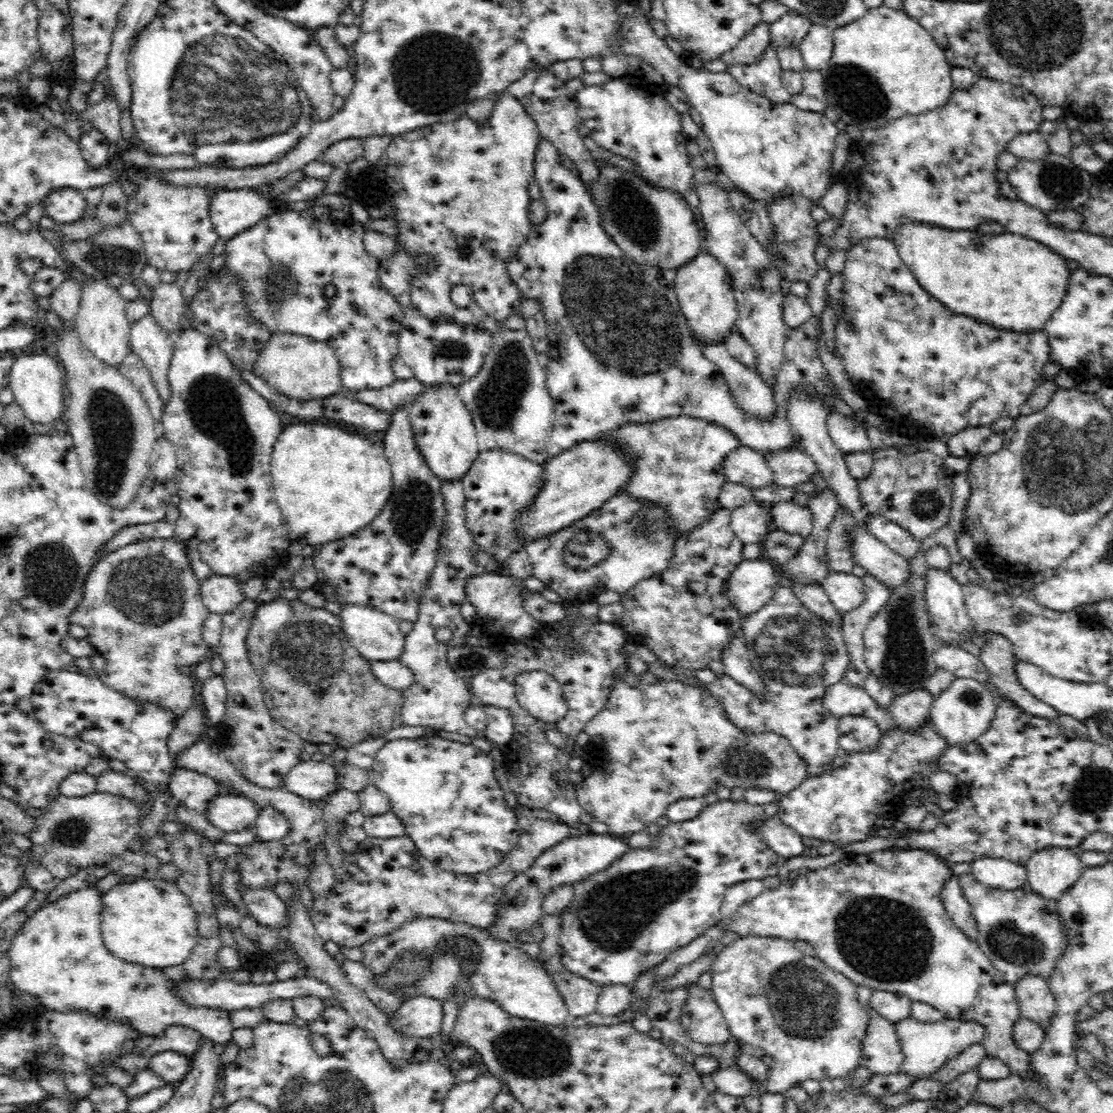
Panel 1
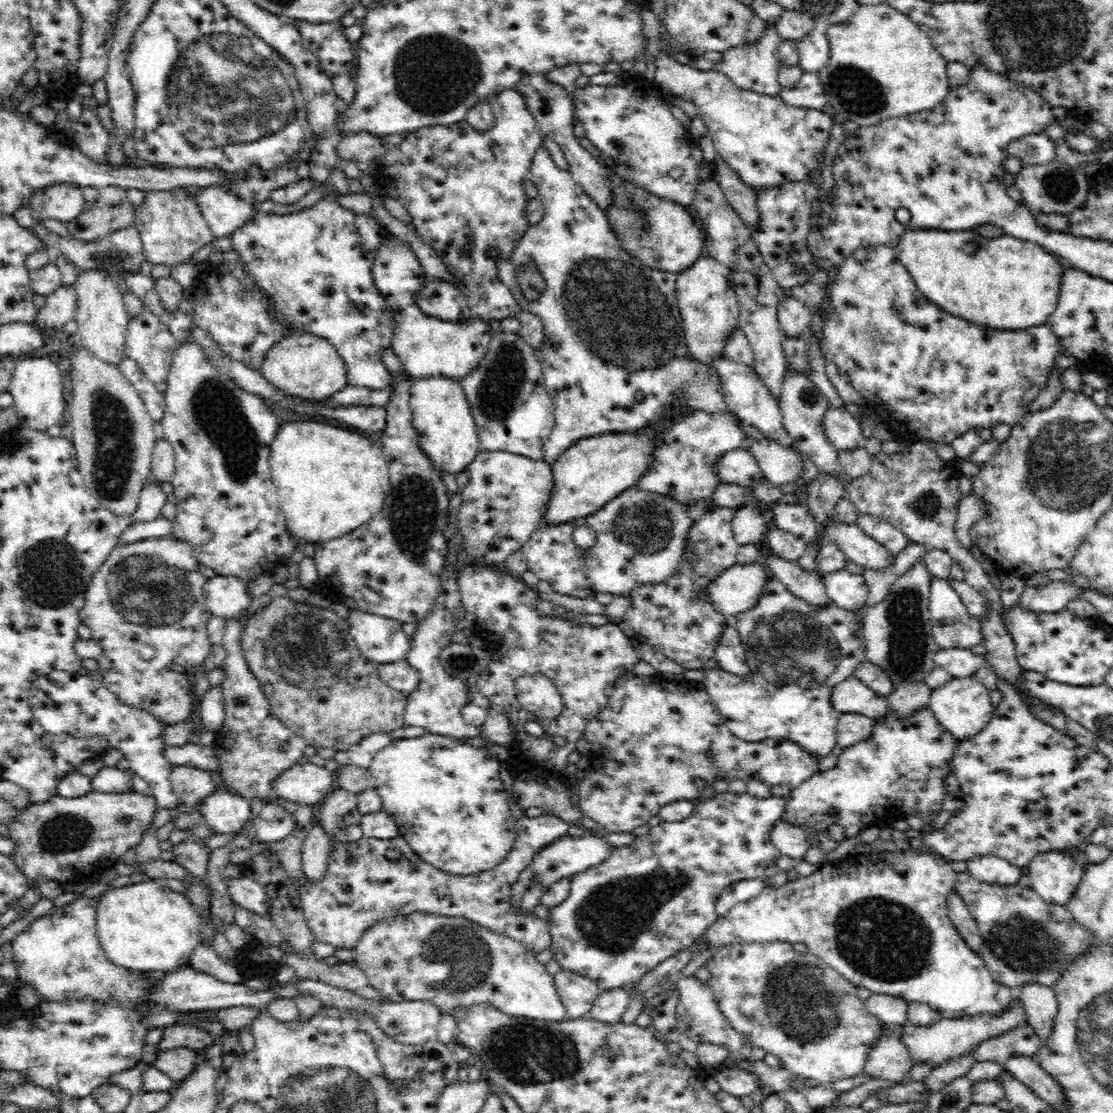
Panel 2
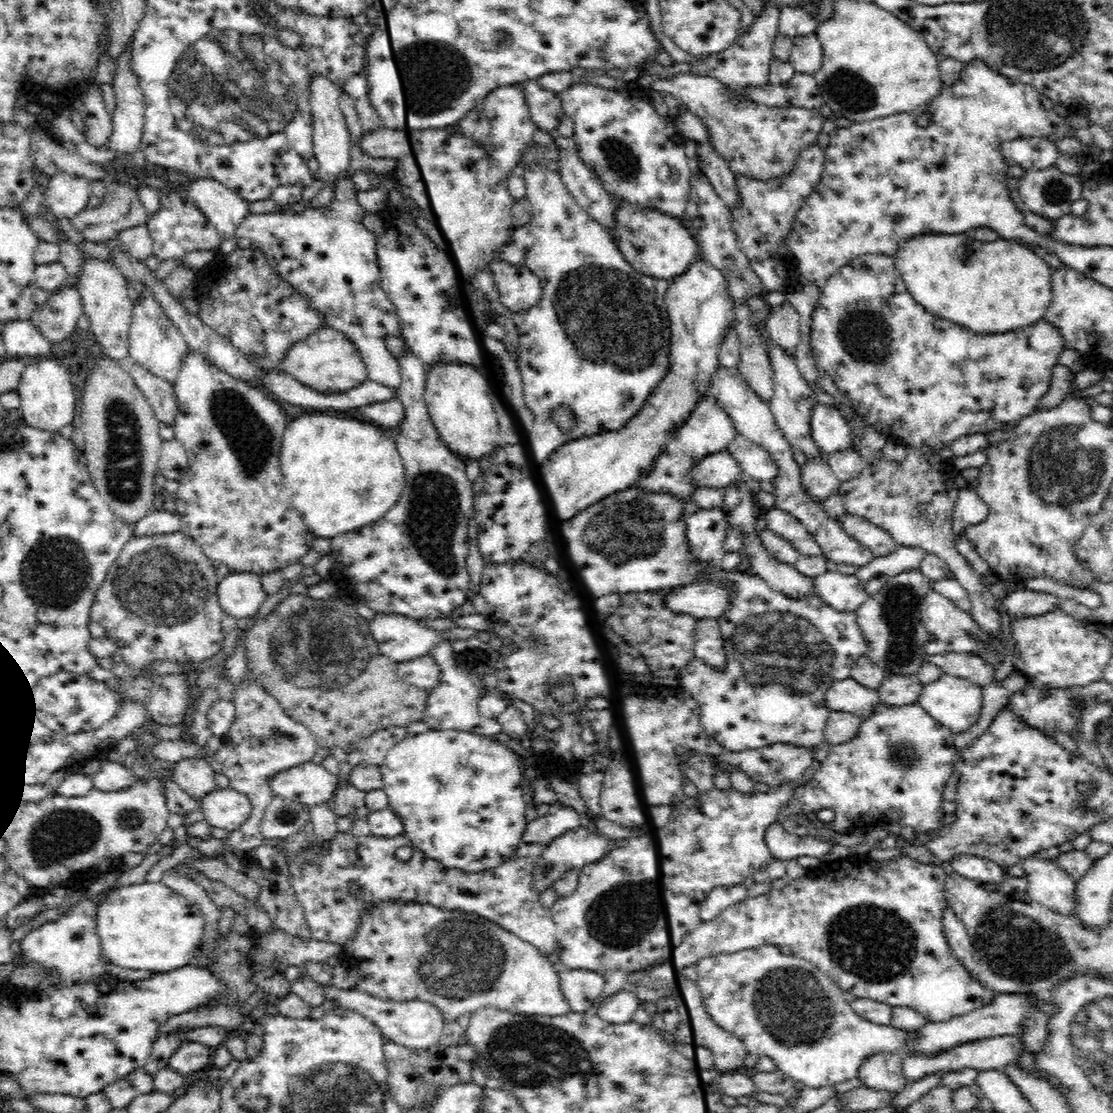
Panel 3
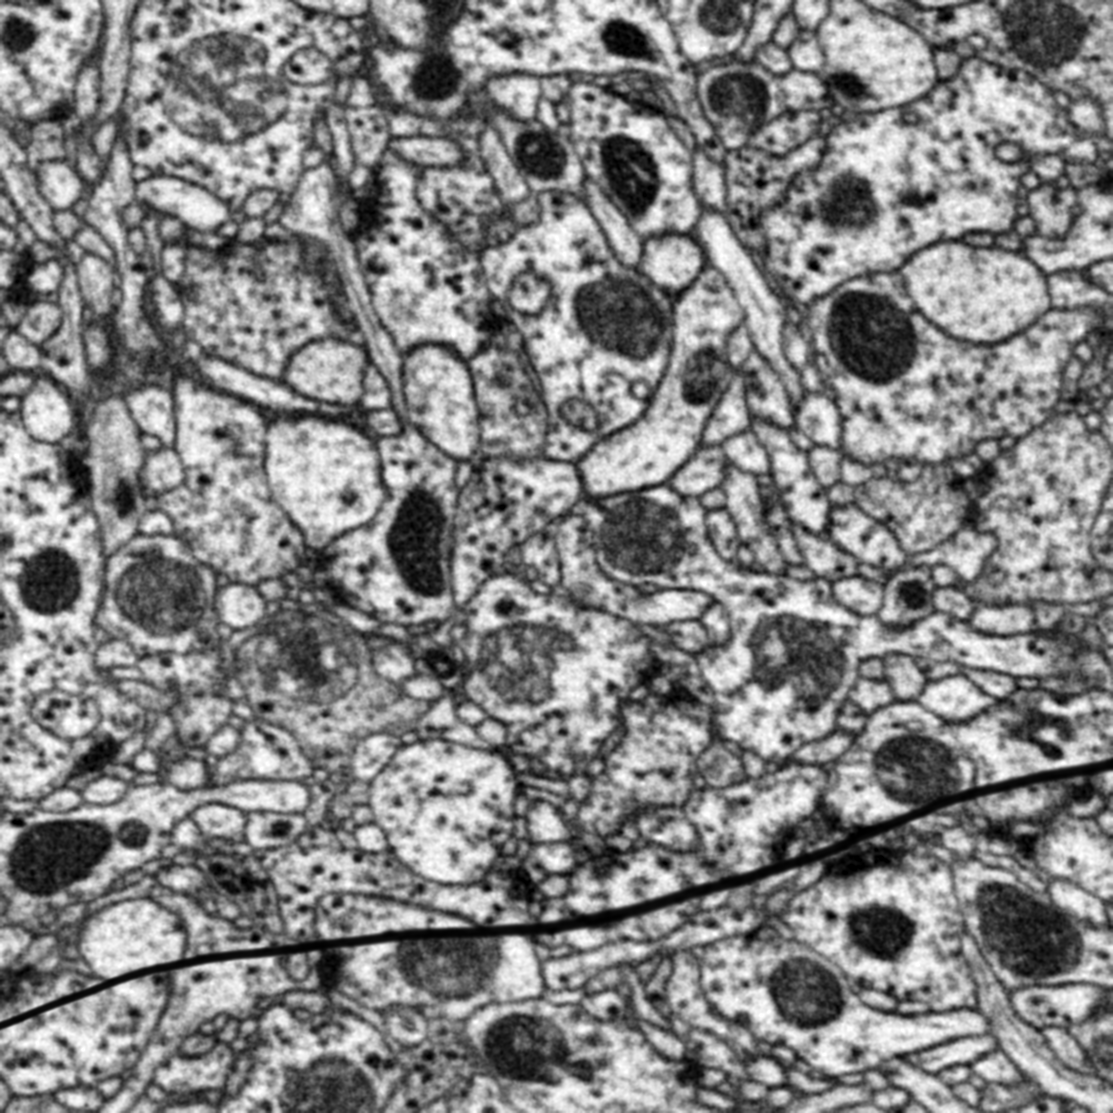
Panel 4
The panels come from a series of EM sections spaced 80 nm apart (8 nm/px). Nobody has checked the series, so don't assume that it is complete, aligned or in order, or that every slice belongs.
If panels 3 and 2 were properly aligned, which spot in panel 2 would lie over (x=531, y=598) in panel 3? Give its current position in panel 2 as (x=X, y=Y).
(x=509, y=605)

